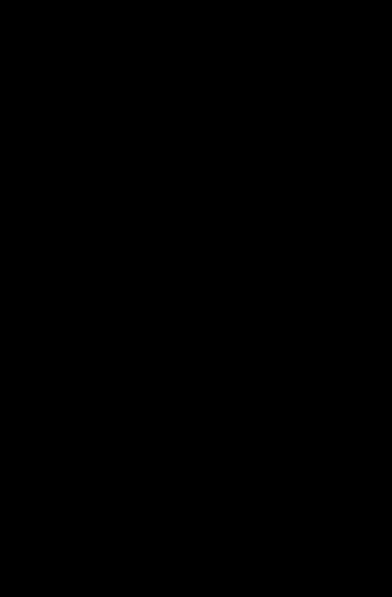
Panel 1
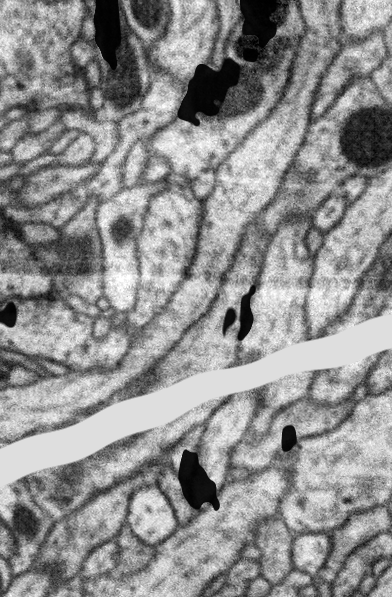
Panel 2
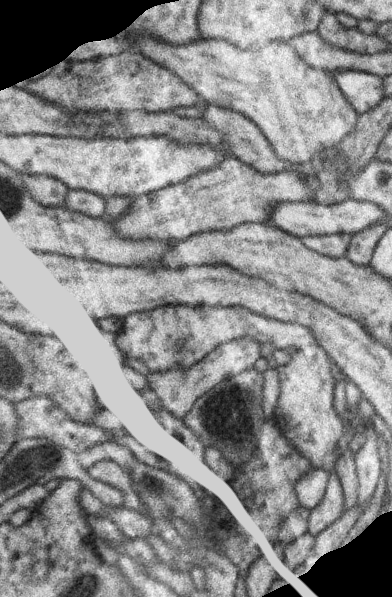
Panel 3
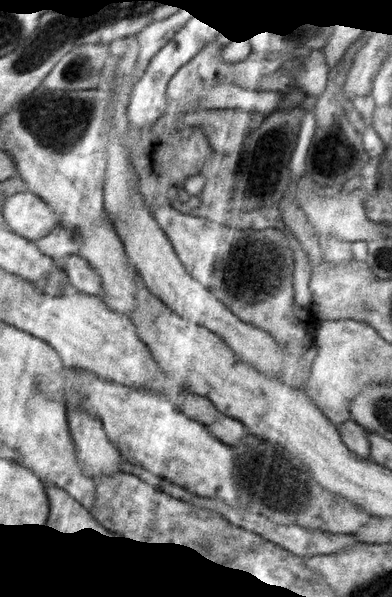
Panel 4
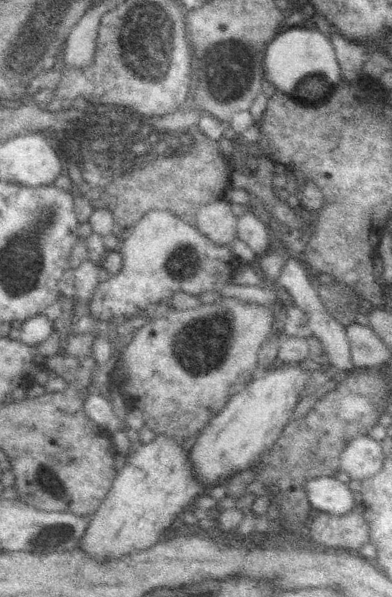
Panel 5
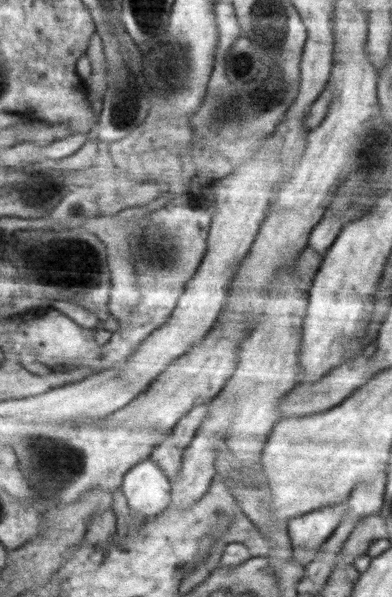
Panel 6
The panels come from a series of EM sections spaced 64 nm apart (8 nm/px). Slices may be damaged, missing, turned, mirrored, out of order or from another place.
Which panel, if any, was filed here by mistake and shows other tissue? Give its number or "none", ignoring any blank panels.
5

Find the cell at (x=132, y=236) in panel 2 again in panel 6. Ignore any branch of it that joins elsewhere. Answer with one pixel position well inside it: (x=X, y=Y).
(x=113, y=233)

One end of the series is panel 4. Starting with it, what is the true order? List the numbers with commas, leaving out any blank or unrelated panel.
4, 6, 3, 2

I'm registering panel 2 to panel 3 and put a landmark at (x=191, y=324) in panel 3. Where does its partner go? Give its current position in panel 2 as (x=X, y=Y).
(x=169, y=257)

